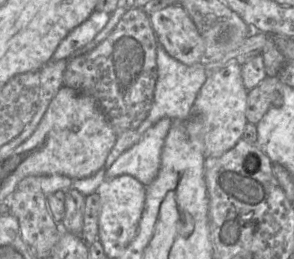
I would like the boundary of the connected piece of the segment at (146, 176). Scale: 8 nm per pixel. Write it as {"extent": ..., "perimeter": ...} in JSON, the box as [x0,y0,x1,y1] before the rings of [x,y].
{"extent":[105,117,173,186],"perimeter":[[[164,117],[148,128],[139,141],[115,160],[106,171],[105,180],[127,174],[144,186],[151,184],[160,170],[162,149],[173,122]]]}

